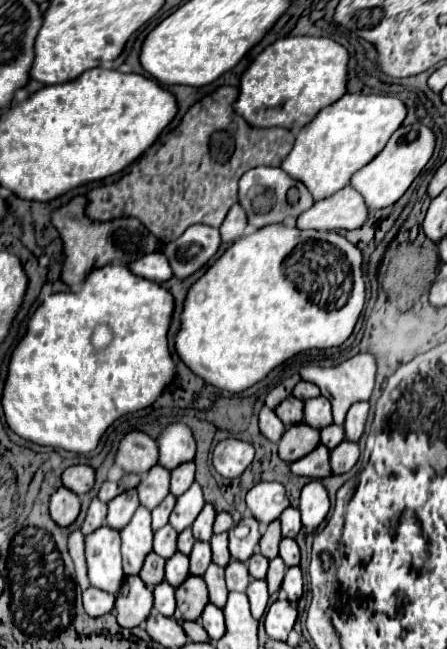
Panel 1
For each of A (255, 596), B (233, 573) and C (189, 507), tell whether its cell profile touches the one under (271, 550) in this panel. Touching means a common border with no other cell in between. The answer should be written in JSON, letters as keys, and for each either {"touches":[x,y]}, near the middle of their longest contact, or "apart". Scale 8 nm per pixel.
{"A":"apart","B":"apart","C":"apart"}

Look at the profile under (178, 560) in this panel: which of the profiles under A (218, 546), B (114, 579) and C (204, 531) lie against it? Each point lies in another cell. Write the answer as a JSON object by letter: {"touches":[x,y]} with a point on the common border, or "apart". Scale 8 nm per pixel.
{"A":"apart","B":"apart","C":"apart"}

